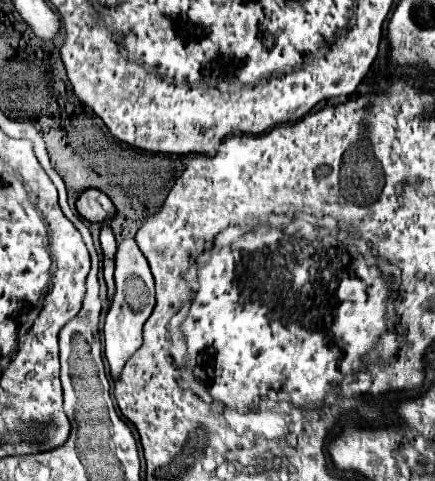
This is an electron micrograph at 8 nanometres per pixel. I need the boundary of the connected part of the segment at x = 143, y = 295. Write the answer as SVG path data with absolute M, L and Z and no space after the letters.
M126 238L118 244L114 278L116 278L116 292L112 296L110 310L104 322L104 354L110 364L112 376L116 378L122 370L122 364L126 364L126 358L130 358L130 354L134 354L134 350L138 350L138 346L142 344L142 326L146 318L152 314L156 304L154 278L152 278L148 260L140 252L134 238Z

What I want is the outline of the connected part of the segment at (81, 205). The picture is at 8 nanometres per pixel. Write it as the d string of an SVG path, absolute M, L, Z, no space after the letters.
M88 188L78 196L76 210L88 222L104 222L114 216L114 204L110 202L110 198L104 192L100 192L96 188Z

